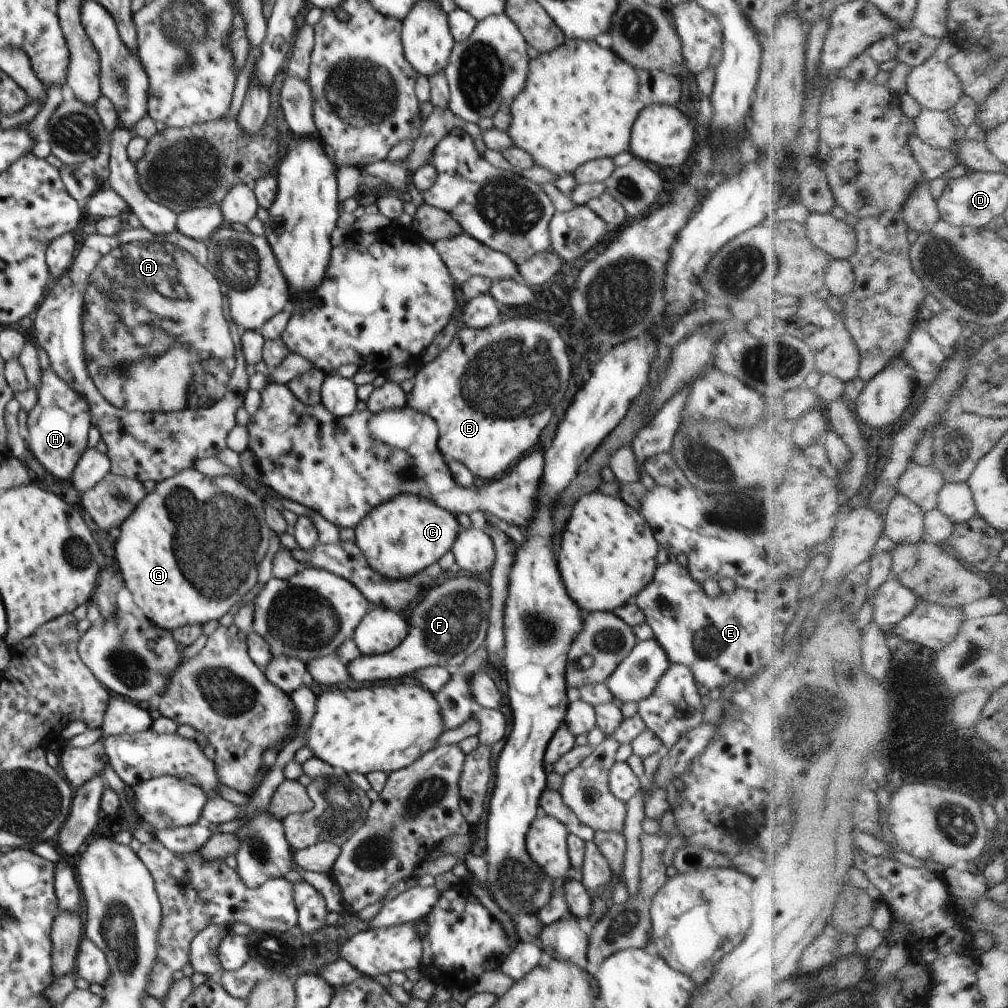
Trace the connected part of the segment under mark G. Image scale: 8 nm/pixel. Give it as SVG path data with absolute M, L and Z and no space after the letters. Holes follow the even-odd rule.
M194 468L185 471L194 472L194 487L203 485L207 492L212 488L212 498L208 502L194 500L193 490L176 486L176 475L160 481L154 492L146 493L134 512L121 524L120 537L115 545L118 568L134 602L152 623L169 631L186 625L203 626L210 620L220 620L232 606L240 606L242 598L258 582L258 565L274 533L267 525L264 500L258 491L254 492L234 475L209 478ZM212 534L216 540L220 538L220 548L224 546L226 552L212 552Z

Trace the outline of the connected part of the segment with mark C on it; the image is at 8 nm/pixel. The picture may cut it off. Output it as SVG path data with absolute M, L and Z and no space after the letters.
M400 493L371 509L354 528L354 541L375 571L390 580L398 580L420 573L430 564L438 562L446 552L451 550L461 529L456 515L438 506L434 501L428 500L426 497Z

